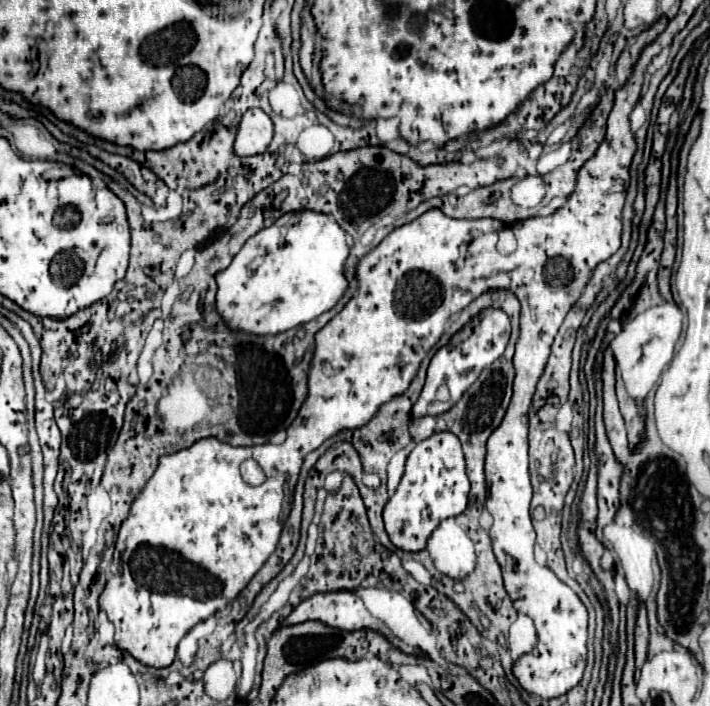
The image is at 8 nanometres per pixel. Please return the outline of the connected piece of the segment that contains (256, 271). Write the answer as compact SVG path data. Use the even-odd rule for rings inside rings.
M315 211L287 213L271 227L249 237L231 265L215 275L215 307L233 331L253 335L283 333L335 307L347 289L343 275L347 257L347 233L329 215Z

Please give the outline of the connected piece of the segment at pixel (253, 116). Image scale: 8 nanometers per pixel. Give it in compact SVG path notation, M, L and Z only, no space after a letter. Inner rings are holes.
M249 109L239 123L235 137L235 155L249 157L267 151L273 137L273 123L263 109Z

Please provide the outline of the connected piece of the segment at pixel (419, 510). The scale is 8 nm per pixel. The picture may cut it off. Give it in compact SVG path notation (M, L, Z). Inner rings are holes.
M449 431L433 433L429 439L415 443L413 451L407 455L403 479L383 511L385 531L395 547L403 551L423 551L433 529L443 519L463 513L468 499L469 479L465 473L461 441Z

